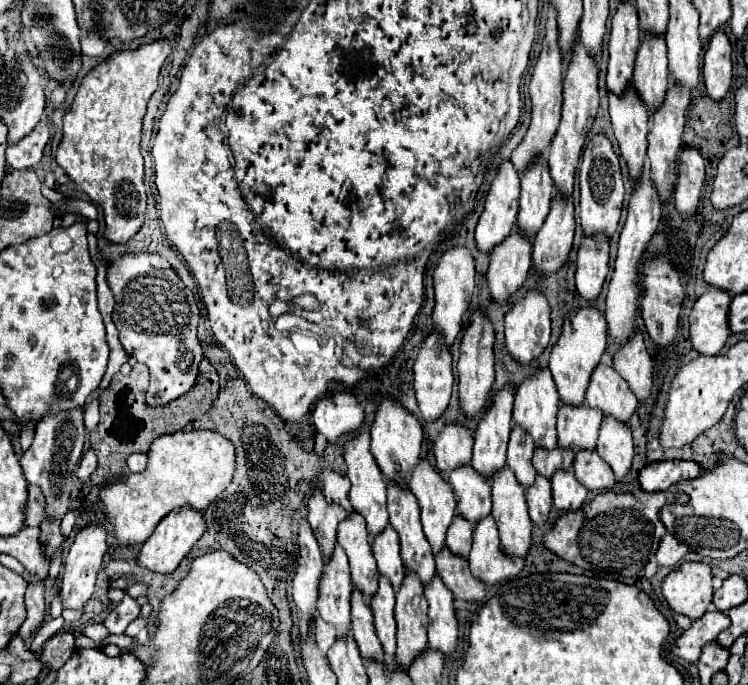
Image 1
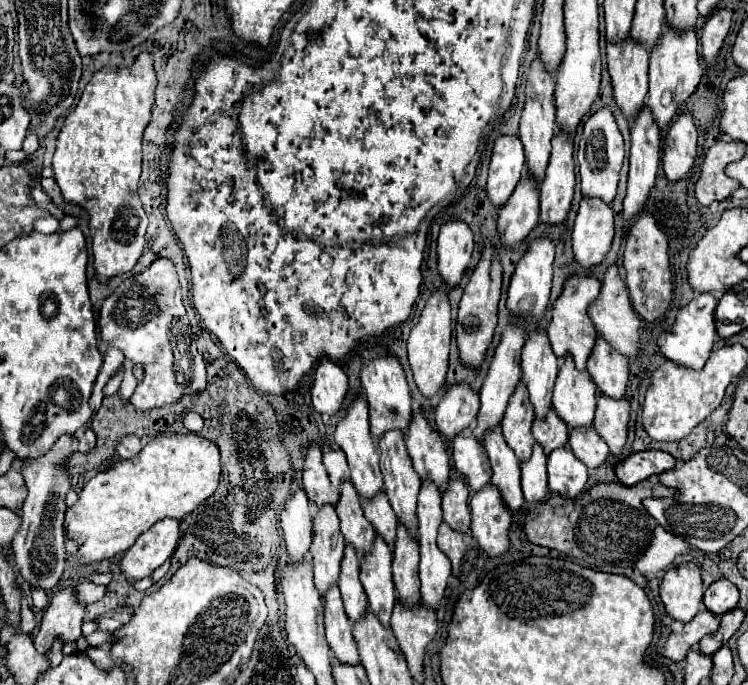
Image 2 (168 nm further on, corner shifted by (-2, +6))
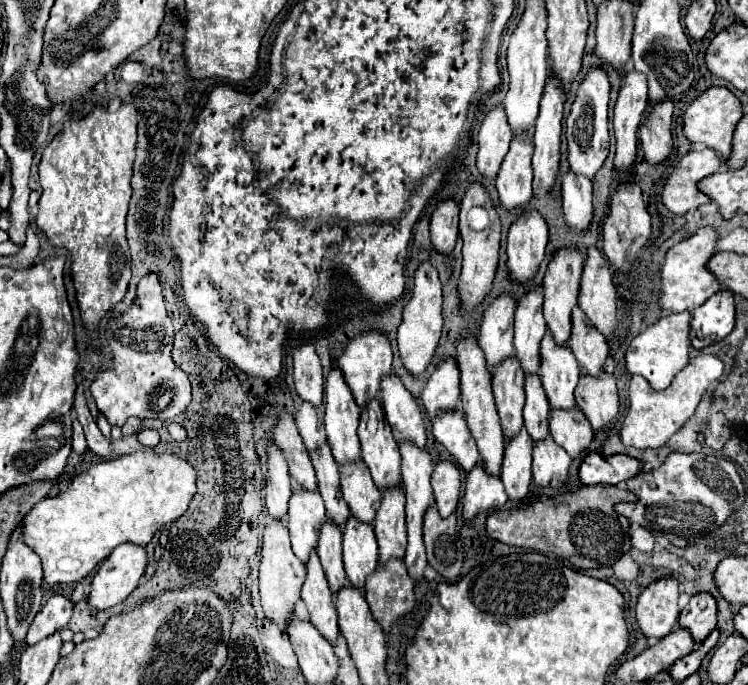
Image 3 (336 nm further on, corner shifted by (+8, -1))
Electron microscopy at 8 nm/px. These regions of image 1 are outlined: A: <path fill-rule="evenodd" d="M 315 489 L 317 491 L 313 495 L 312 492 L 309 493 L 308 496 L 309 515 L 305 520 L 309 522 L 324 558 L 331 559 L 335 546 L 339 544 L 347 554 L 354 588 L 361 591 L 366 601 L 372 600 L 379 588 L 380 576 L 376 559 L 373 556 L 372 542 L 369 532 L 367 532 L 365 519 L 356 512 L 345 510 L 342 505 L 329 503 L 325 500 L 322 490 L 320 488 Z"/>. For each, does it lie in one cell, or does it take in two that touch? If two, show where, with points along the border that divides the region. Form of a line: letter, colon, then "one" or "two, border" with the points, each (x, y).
A: two, border (349, 511), (347, 516), (337, 526), (336, 541), (338, 543)

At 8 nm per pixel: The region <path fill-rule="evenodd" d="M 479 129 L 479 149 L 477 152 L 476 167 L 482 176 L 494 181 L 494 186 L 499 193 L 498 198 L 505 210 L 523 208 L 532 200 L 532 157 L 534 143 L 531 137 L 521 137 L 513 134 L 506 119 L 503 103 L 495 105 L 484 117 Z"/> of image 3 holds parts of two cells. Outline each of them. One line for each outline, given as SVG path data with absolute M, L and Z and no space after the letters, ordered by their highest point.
M503 103L495 105L485 115L480 127L476 167L482 176L493 182L501 170L514 136Z
M514 135L501 170L494 180L498 198L505 210L523 208L532 200L532 157L534 143L531 137Z

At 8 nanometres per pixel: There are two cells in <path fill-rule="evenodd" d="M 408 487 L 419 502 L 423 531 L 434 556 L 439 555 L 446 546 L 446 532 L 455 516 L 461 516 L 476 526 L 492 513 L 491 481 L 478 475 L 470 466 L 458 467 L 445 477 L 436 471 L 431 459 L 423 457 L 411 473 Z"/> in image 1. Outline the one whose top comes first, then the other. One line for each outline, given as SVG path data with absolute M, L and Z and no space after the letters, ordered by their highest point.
M425 457L421 458L421 461L411 473L408 487L417 502L419 502L423 531L427 541L430 543L432 554L437 556L446 546L446 532L449 530L451 523L453 523L455 516L457 516L456 496L453 488L449 484L447 477L436 471L431 459Z
M458 467L447 480L456 496L456 513L472 525L480 523L492 513L492 484L481 477L473 467Z

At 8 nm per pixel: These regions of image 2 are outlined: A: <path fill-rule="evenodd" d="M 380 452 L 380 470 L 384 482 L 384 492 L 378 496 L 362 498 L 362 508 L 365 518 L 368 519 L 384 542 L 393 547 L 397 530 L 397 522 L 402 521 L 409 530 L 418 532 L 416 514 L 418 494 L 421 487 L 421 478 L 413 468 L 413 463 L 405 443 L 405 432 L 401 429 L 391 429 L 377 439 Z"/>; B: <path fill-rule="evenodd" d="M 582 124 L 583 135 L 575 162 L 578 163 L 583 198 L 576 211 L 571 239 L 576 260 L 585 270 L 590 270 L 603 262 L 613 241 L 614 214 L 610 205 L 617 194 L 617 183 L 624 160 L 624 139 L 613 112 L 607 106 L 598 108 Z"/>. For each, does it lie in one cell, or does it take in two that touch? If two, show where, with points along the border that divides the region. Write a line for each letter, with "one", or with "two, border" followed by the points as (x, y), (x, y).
A: two, border (385, 491), (388, 503), (398, 520)
B: two, border (583, 196), (598, 197), (609, 205)

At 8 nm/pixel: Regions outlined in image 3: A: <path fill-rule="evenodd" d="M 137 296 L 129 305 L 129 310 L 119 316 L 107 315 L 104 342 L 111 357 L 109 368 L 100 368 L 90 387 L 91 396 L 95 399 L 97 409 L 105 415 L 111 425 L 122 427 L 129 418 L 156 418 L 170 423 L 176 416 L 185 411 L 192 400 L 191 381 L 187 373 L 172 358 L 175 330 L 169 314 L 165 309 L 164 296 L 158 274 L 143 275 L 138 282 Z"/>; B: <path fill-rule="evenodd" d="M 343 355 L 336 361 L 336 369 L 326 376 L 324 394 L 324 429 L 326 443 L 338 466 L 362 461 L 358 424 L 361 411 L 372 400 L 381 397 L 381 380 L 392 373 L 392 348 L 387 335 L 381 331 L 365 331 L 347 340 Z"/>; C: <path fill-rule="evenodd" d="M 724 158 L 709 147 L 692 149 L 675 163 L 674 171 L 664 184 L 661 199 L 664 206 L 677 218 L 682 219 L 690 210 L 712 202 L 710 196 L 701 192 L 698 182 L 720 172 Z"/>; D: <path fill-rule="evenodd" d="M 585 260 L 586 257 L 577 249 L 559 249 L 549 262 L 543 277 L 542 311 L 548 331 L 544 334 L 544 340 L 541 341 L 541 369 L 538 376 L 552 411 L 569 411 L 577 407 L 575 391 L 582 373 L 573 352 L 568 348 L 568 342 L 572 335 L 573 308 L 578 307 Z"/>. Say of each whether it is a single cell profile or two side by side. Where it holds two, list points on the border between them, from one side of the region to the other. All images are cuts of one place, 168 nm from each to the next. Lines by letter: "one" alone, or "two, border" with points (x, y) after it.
A: one
B: two, border (336, 367), (339, 368), (354, 398), (354, 402), (361, 410)
C: one
D: two, border (549, 331), (553, 340), (559, 346), (567, 347)

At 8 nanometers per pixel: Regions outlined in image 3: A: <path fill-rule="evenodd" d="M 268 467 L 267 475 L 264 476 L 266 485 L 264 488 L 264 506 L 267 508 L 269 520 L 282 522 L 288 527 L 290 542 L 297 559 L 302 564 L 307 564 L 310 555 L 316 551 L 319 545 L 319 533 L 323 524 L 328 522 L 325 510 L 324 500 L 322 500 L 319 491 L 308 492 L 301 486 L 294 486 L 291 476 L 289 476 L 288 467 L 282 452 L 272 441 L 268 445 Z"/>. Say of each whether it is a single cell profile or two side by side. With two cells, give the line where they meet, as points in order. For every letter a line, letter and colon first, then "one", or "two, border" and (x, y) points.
A: two, border (295, 486), (288, 500), (287, 525)

